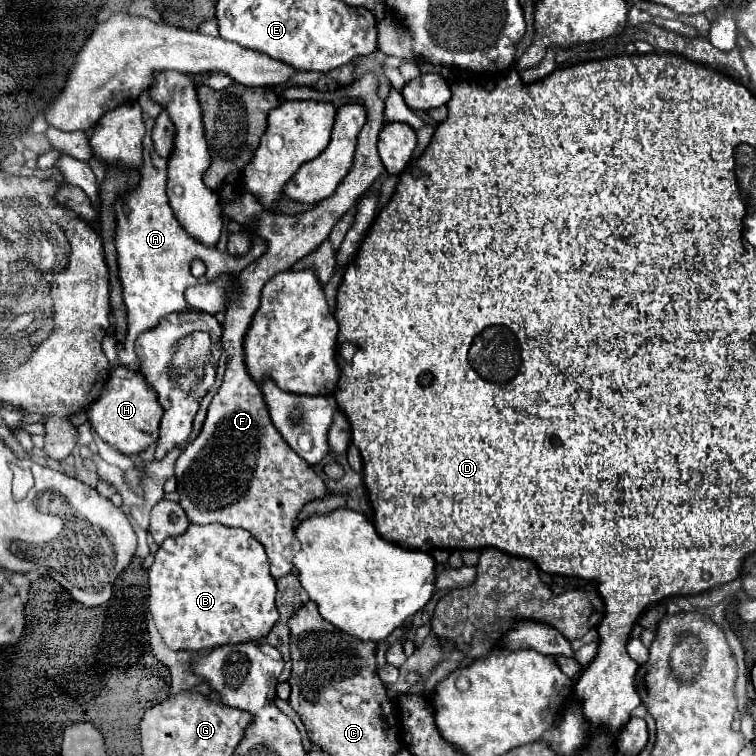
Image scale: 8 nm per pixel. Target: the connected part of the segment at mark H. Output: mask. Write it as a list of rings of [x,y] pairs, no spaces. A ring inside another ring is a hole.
[[[119,365],[111,371],[101,397],[89,407],[87,415],[89,415],[89,423],[105,443],[117,447],[125,455],[137,455],[145,447],[157,441],[163,407],[157,401],[155,389],[145,381],[139,369],[129,369],[125,365]]]

